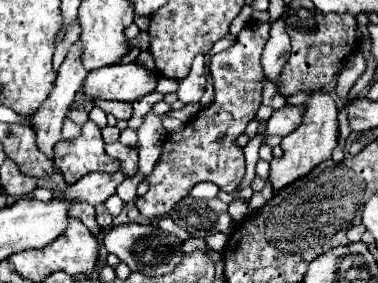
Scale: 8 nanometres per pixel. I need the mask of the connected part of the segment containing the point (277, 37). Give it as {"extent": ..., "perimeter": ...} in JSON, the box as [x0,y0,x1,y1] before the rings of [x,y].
{"extent":[262,18,290,80],"perimeter":[[[282,18],[270,24],[270,38],[266,42],[264,54],[262,54],[262,66],[268,80],[278,80],[282,66],[288,60],[290,52],[290,36],[286,34],[286,24]]]}

